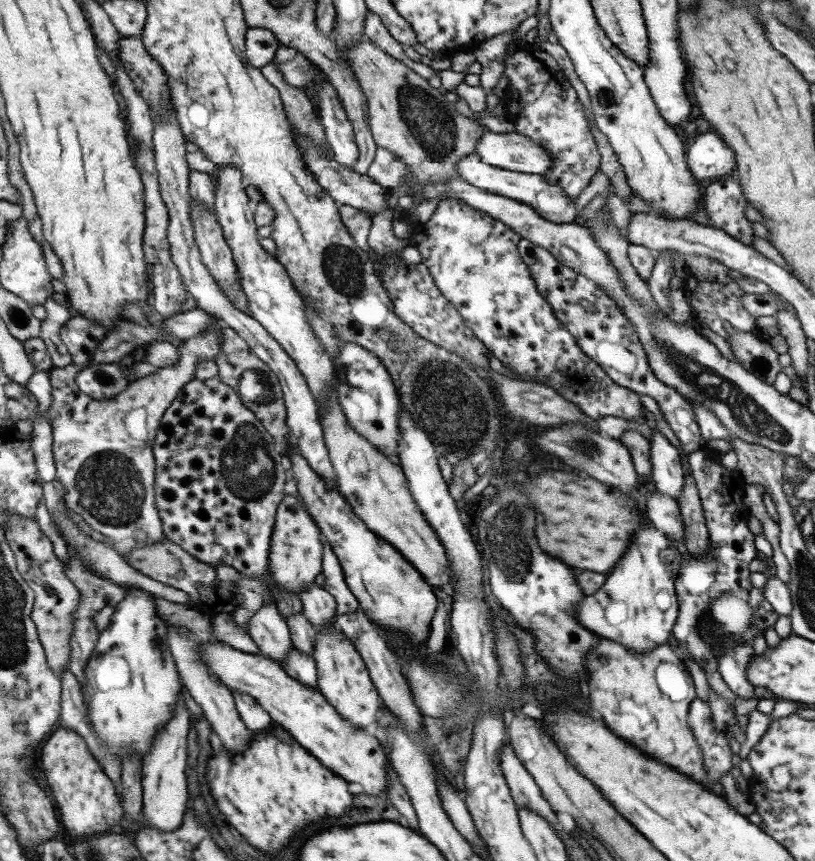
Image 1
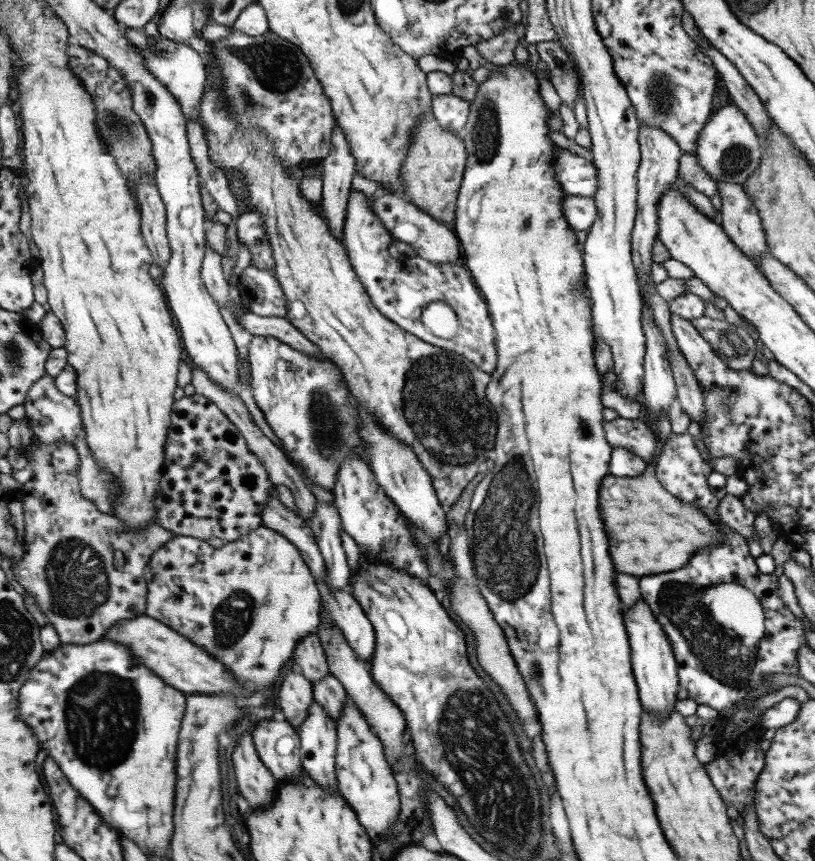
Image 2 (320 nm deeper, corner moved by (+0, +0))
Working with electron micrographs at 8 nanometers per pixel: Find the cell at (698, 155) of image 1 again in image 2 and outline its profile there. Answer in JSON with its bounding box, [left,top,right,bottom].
[696,105,762,183]

